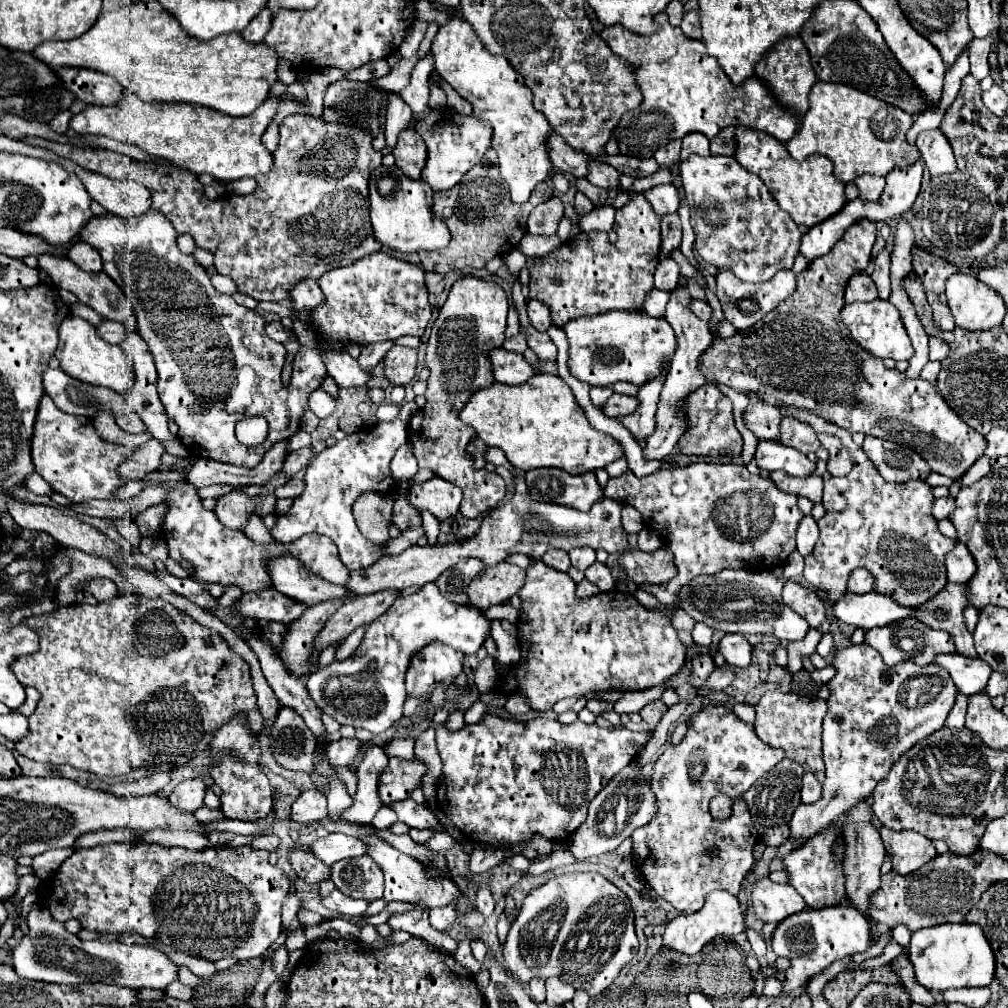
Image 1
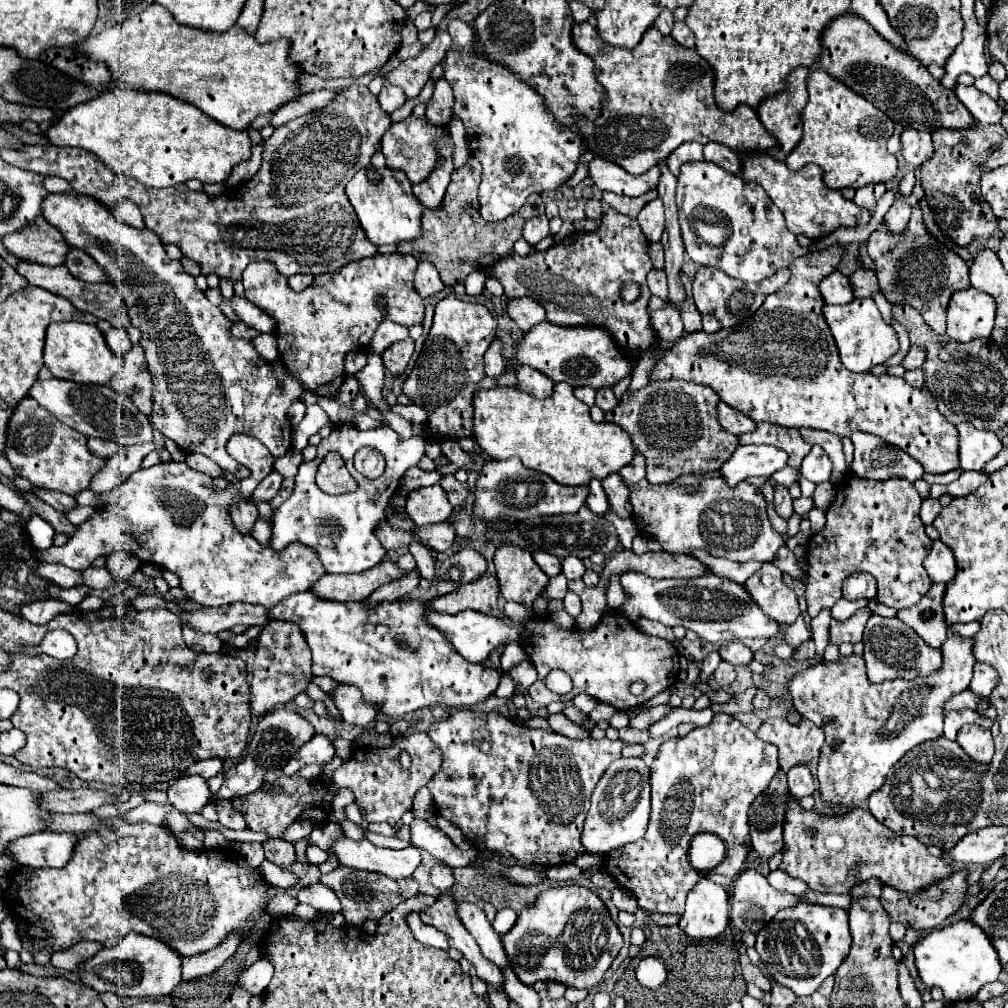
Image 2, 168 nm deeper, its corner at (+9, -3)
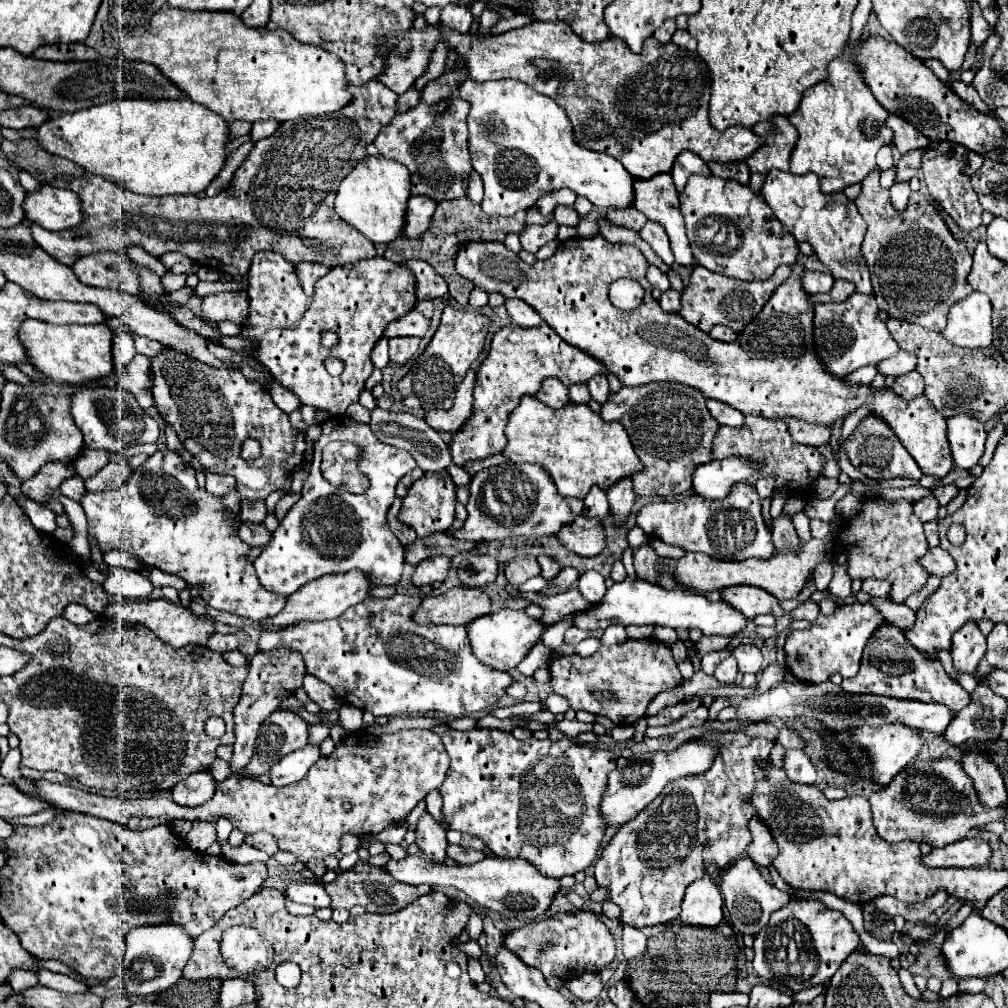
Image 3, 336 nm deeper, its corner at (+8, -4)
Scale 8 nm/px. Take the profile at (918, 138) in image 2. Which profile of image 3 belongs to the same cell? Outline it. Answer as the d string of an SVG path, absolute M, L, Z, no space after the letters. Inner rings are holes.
M890 114L886 126L894 130L894 146L898 148L900 154L906 154L916 148L926 148L930 144L930 140L922 136L922 132L918 132L918 128L914 128L910 122L902 120L902 116Z

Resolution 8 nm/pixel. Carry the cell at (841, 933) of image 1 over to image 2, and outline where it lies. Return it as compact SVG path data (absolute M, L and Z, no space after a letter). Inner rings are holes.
M799 903L793 909L779 911L759 933L755 949L767 971L777 983L789 987L795 995L811 995L829 975L837 971L845 955L849 955L851 935L847 911L839 907Z

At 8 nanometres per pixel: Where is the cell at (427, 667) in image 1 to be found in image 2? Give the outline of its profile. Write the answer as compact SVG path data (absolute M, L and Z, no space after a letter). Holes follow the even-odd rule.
M309 589L305 593L301 591L297 595L289 595L289 599L281 599L281 603L271 609L271 619L293 621L301 627L313 651L313 675L331 675L337 683L359 687L365 701L379 703L383 713L393 719L403 719L433 705L465 709L485 701L497 689L501 673L495 667L461 659L445 635L423 619L423 609L425 603L421 601L381 603L377 607L365 609L361 603L333 603L329 599L317 599L317 595L313 595Z

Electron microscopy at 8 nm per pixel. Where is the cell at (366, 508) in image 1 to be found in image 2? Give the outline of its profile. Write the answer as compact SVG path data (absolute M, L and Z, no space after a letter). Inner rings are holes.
M381 523L381 527L377 527L375 535L377 535L377 539L381 541L381 545L387 551L395 551L395 549L401 549L401 547L409 547L409 543L413 541L413 531L395 529L389 523Z

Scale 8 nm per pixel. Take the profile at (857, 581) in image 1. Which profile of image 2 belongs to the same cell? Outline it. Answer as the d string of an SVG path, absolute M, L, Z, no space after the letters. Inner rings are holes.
M855 573L843 583L843 597L849 601L857 599L875 599L877 583L869 573Z

